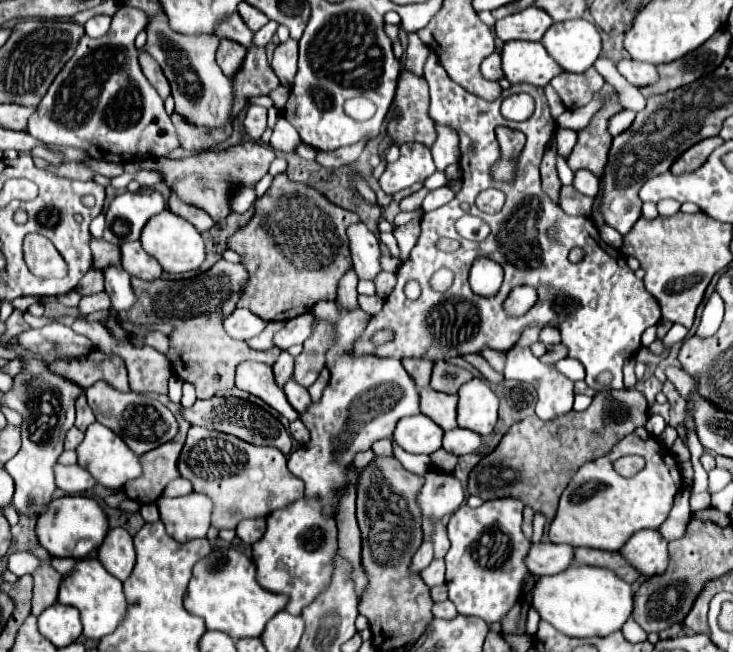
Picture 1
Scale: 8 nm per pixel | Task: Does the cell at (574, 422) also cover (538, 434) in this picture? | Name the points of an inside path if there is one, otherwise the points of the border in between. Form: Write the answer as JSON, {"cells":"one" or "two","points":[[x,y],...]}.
{"cells":"one","points":[[556,424]]}

